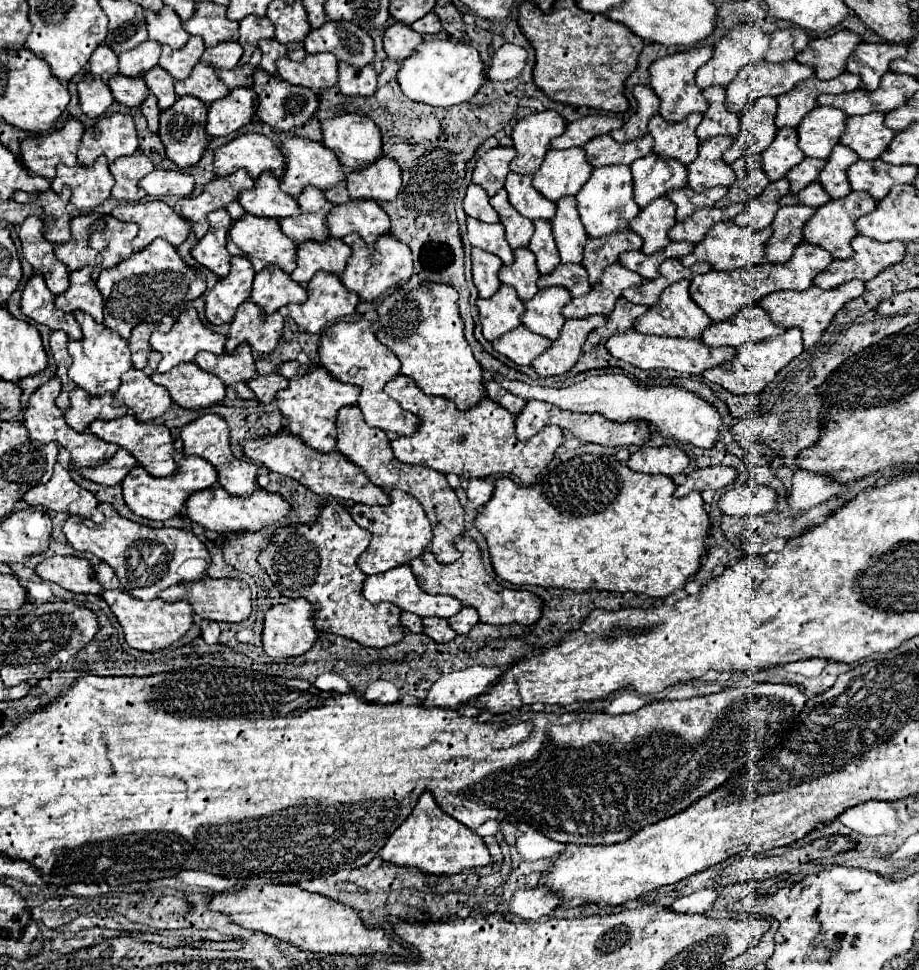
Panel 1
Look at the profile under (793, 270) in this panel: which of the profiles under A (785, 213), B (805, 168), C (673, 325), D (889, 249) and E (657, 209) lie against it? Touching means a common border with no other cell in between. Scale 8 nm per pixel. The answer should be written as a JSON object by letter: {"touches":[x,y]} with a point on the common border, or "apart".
{"A":{"touches":[784,260]},"B":"apart","C":{"touches":[697,303]},"D":{"touches":[822,270]},"E":"apart"}

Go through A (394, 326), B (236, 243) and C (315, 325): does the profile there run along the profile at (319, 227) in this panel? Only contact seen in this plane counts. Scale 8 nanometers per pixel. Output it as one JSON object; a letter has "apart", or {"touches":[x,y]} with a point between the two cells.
{"A":"apart","B":{"touches":[286,234]},"C":"apart"}

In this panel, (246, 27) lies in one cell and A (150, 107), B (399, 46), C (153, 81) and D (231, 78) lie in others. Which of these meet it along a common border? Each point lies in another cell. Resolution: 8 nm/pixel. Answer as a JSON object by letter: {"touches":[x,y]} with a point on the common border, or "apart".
{"A":"apart","B":"apart","C":"apart","D":{"touches":[249,58]}}

